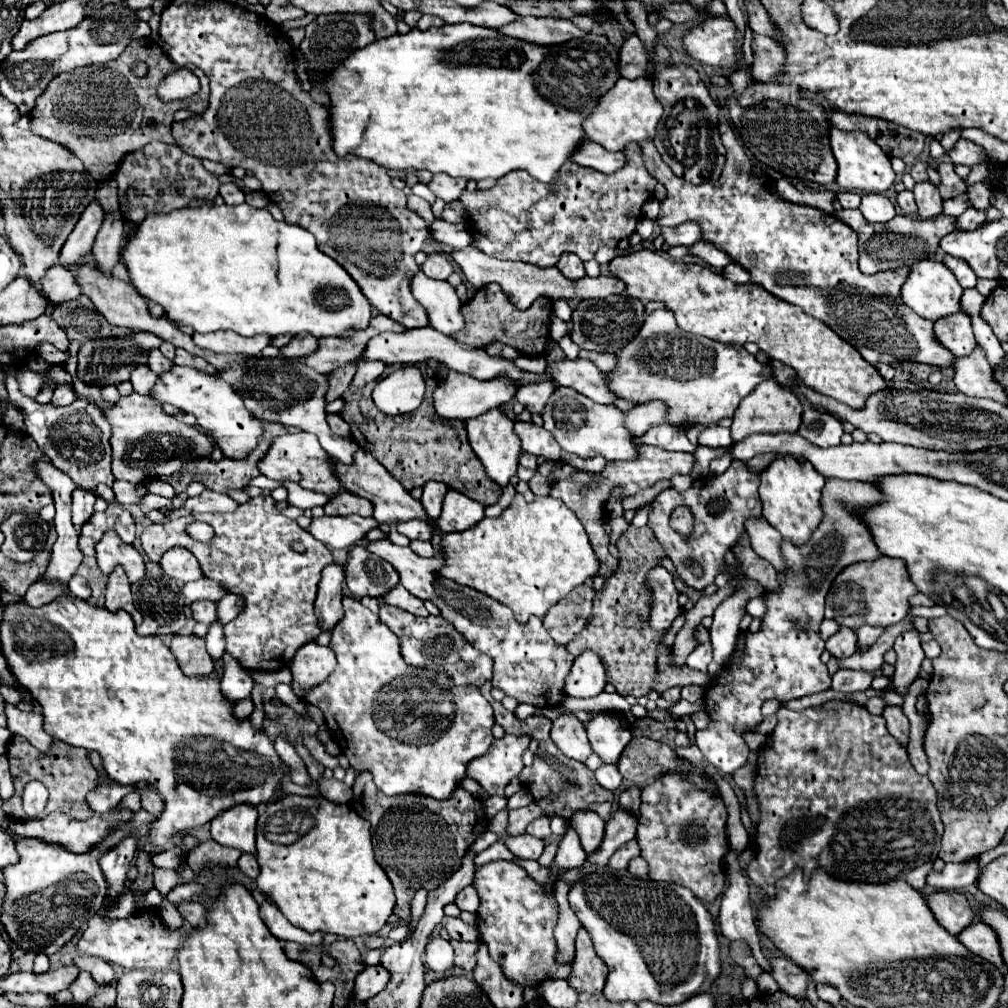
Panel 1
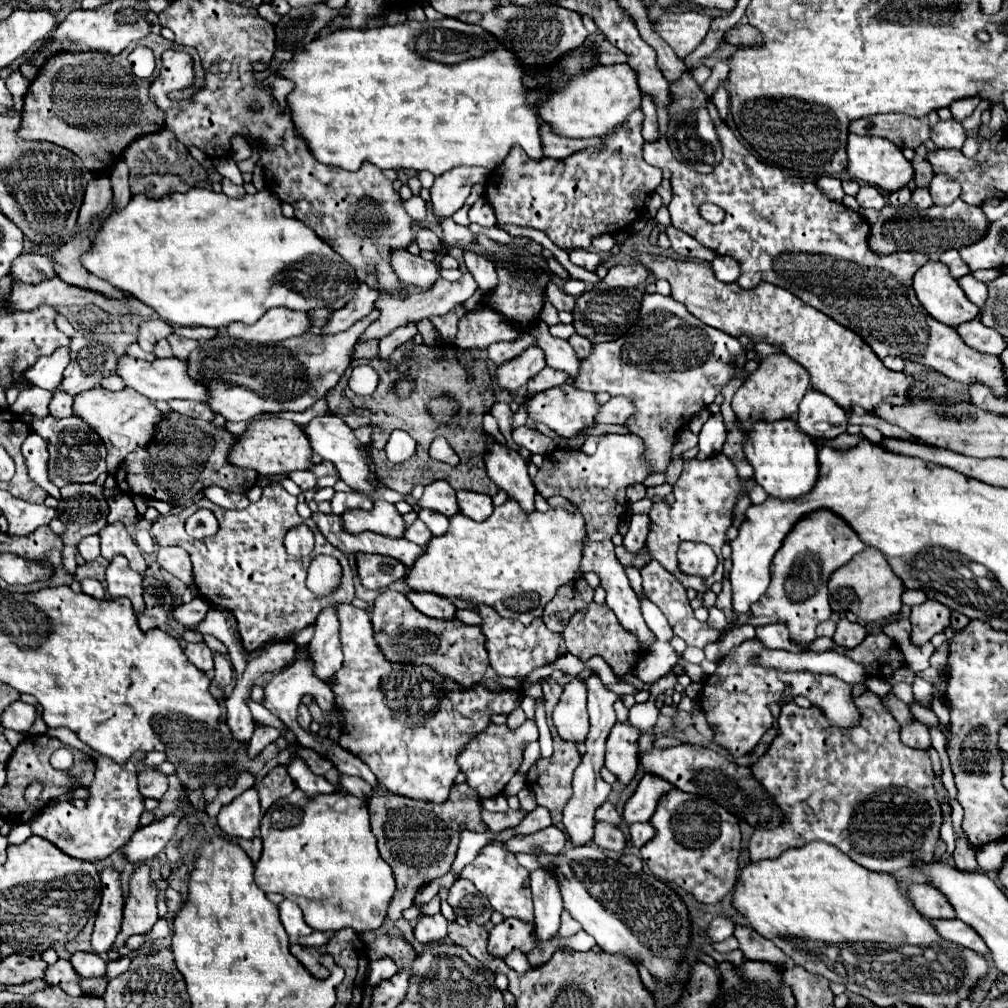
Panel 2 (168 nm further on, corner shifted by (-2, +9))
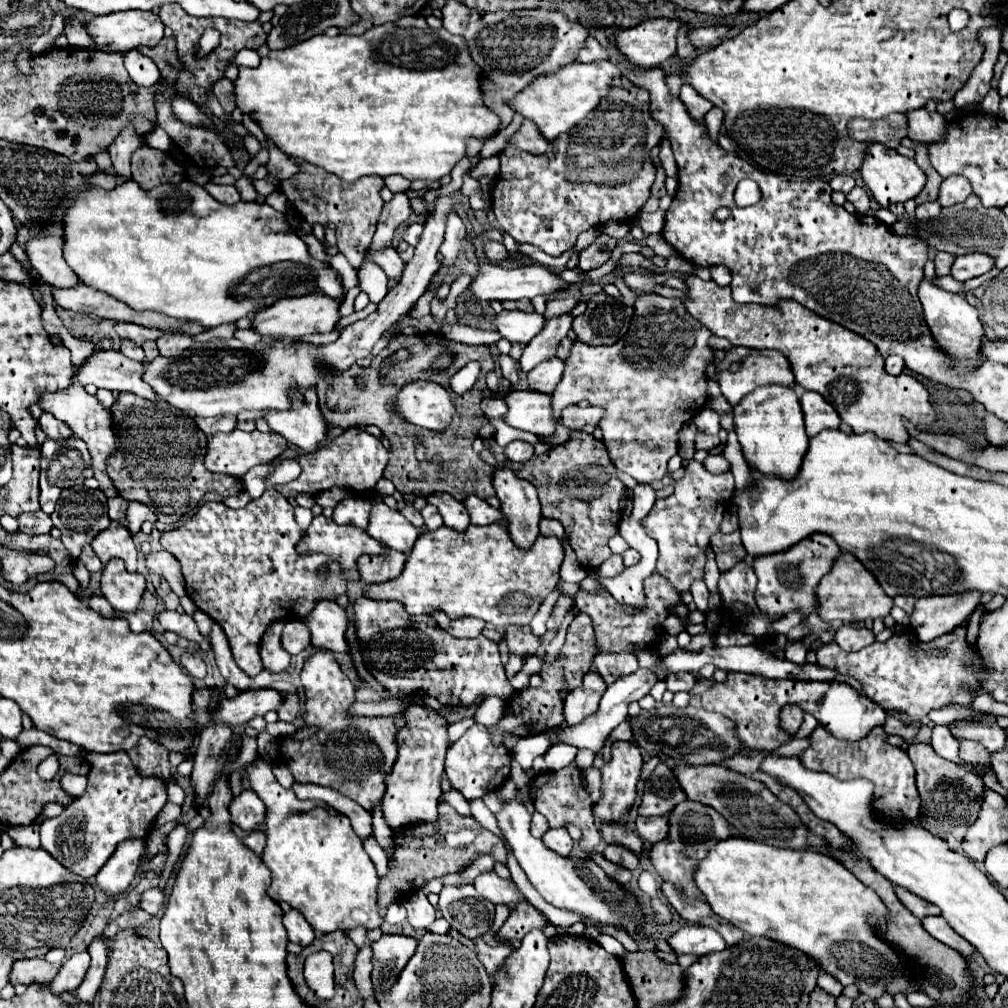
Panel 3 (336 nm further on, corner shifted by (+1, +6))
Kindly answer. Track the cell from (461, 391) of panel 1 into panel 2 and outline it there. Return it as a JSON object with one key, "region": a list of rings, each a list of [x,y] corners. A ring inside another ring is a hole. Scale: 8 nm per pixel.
{"region":[[[529,346],[523,354],[513,358],[511,362],[501,364],[495,372],[495,380],[507,392],[515,392],[517,388],[525,386],[529,378],[535,376],[545,366],[547,364],[543,362],[543,350],[539,350],[539,346]]]}

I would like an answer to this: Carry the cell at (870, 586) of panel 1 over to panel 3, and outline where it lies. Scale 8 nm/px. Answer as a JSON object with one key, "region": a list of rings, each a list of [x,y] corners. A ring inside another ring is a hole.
{"region":[[[842,553],[836,559],[836,565],[830,573],[826,573],[816,587],[820,601],[820,619],[826,623],[852,623],[852,621],[874,621],[890,615],[894,607],[892,597],[888,597],[876,577],[856,559],[852,553]]]}

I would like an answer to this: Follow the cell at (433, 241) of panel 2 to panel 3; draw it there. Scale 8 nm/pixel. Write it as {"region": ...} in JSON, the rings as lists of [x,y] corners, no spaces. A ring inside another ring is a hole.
{"region":[[[412,223],[412,225],[408,225],[406,231],[404,231],[404,241],[406,241],[408,245],[416,247],[418,241],[420,241],[420,235],[422,235],[422,225],[420,225],[420,223]]]}

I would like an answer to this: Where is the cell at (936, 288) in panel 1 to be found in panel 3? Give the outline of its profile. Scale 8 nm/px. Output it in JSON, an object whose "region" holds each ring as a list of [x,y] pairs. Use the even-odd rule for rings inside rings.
{"region":[[[928,261],[924,265],[924,279],[918,287],[918,299],[924,307],[924,319],[932,329],[932,335],[936,341],[940,341],[940,345],[944,345],[944,349],[948,349],[948,353],[952,353],[952,357],[980,357],[980,341],[984,339],[984,329],[978,319],[978,311],[962,295],[936,287],[934,277],[934,263]]]}

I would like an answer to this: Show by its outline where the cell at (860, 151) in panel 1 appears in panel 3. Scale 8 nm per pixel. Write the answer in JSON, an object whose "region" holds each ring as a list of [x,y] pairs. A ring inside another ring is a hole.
{"region":[[[878,143],[868,145],[868,149],[864,153],[864,159],[862,159],[860,175],[862,175],[864,183],[868,185],[868,189],[872,191],[874,199],[882,207],[888,207],[890,203],[906,203],[908,199],[914,199],[926,183],[926,175],[916,165],[914,159],[908,159],[908,157],[896,153],[894,149],[888,149],[888,147],[878,145]]]}

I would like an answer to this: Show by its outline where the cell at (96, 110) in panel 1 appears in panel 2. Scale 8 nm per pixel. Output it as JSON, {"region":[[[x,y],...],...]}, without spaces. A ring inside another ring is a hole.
{"region":[[[129,48],[117,56],[107,52],[59,52],[53,54],[37,74],[35,82],[31,82],[25,94],[25,106],[21,116],[19,138],[23,140],[47,140],[51,144],[59,144],[73,154],[77,154],[85,166],[93,172],[109,170],[115,166],[117,158],[123,150],[143,134],[153,134],[163,130],[163,112],[149,100],[149,80],[139,80],[129,70]]]}

